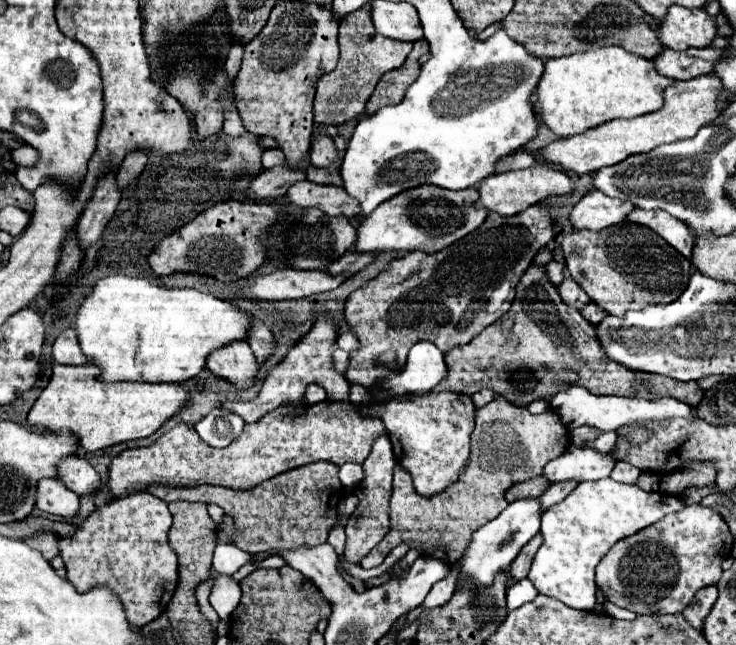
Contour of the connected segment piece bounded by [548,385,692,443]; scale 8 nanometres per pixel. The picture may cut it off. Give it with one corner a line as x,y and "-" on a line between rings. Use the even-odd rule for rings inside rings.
558,385
558,393
554,397
548,399
552,409
560,415
564,427
568,431
574,431
576,427
582,425
592,425
598,427
602,431
616,431
618,427
618,435
630,435
630,439
634,443
642,443
646,441
646,431
630,431
628,427
622,427
624,423
630,421
654,421
654,419
672,419
672,417
690,417
692,411
688,405
674,401
674,399
660,399
660,401
644,401
644,399
626,399
626,397
600,397
600,395
592,395
590,391
586,391
580,385

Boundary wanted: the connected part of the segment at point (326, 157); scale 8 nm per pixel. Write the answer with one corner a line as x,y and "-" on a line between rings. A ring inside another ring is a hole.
318,135
312,143
312,151
310,151
310,161
314,167
328,167
334,159
336,159
336,147
334,141
330,137
322,137

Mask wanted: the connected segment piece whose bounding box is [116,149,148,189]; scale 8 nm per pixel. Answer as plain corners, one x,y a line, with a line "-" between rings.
136,149
136,151
130,151
130,155
126,155
126,159
122,161
120,169
118,169
118,175
116,175
116,181
120,185
120,189
124,189
130,181
134,181
146,167
148,163
148,153
142,151
142,149

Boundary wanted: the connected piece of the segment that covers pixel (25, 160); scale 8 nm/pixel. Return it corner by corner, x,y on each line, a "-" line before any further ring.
24,145
24,147
16,149
16,151
12,151
12,159
16,163
22,163
22,165
34,165
36,159
38,159
38,153
30,145

